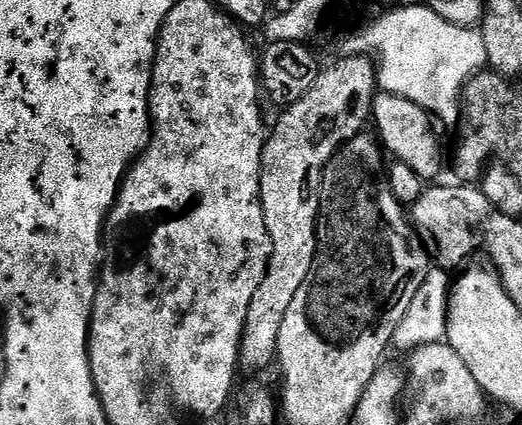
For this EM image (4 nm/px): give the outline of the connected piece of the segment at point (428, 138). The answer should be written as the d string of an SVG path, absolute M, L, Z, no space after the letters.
M378 91L373 100L371 115L372 127L377 127L381 135L381 144L393 155L394 161L411 166L422 181L433 182L441 172L441 148L437 145L437 136L433 133L434 121L424 108L402 96L390 92Z

